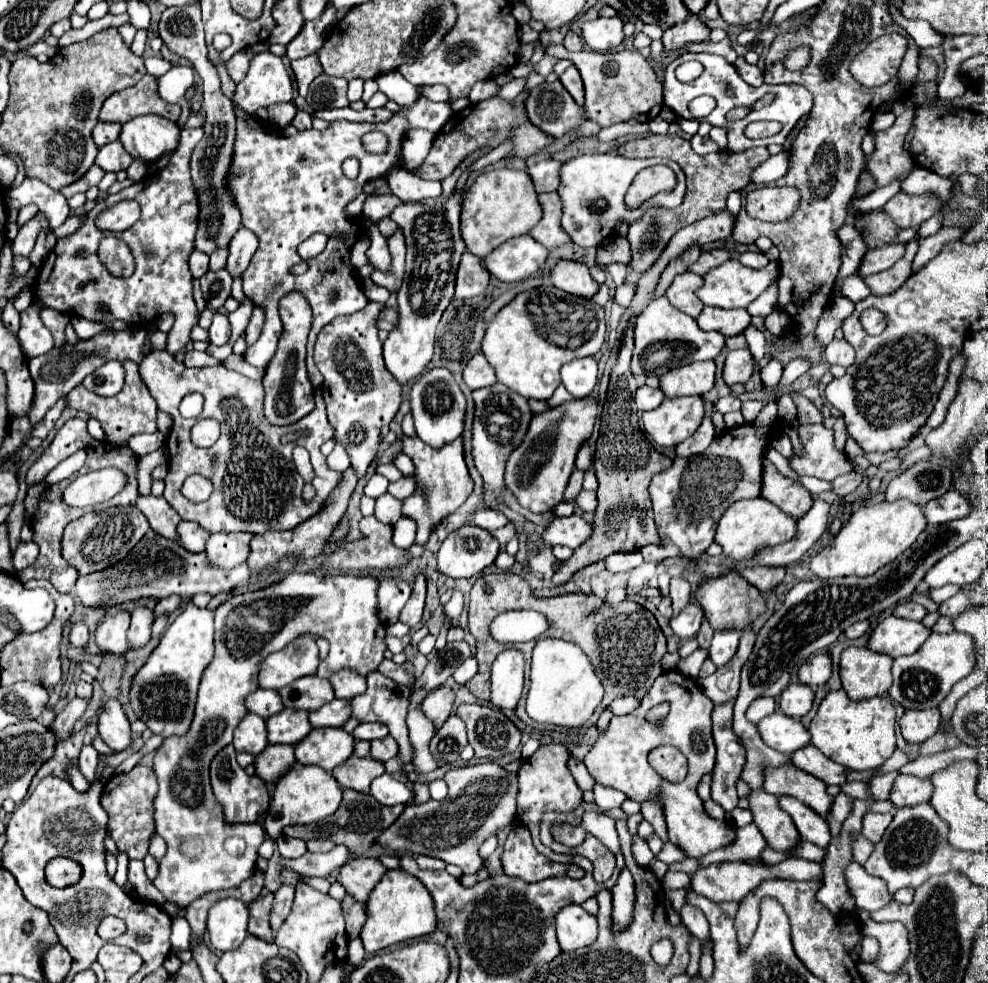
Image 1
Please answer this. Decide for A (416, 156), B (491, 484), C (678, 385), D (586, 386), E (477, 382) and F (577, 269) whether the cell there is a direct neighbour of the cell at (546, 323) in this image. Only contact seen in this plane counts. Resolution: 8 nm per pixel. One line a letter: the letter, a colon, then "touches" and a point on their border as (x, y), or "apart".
A: apart
B: touches (512, 389)
C: apart
D: touches (571, 360)
E: touches (489, 364)
F: touches (569, 292)

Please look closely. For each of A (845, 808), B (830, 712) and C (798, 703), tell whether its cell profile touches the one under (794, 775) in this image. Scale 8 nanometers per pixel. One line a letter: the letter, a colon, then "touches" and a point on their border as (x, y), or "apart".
A: touches (831, 808)
B: apart
C: apart

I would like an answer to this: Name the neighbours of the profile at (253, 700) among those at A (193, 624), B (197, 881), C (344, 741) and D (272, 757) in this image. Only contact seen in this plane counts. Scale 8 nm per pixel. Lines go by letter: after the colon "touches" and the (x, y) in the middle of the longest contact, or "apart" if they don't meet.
A: apart
B: touches (245, 696)
C: apart
D: apart

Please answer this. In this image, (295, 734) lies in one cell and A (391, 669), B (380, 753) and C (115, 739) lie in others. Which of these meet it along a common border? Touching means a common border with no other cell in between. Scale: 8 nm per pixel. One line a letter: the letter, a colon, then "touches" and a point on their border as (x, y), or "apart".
A: apart
B: apart
C: apart

